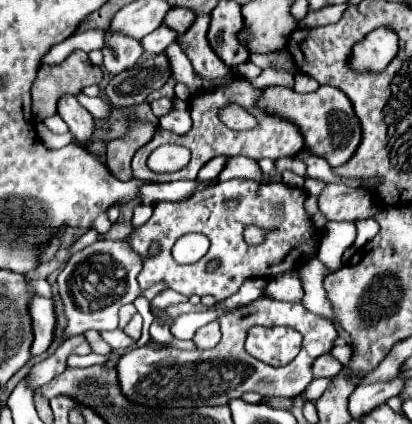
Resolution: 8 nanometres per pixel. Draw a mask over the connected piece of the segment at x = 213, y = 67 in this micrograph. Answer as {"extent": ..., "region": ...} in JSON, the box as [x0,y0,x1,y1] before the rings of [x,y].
{"extent":[178,16,230,80],"region":[[[198,16],[192,22],[192,28],[188,28],[188,32],[178,36],[178,44],[184,50],[184,54],[190,58],[196,74],[200,74],[206,80],[222,78],[230,70],[218,60],[212,48],[208,48],[210,44],[206,40],[206,32],[208,32],[208,16]]]}

